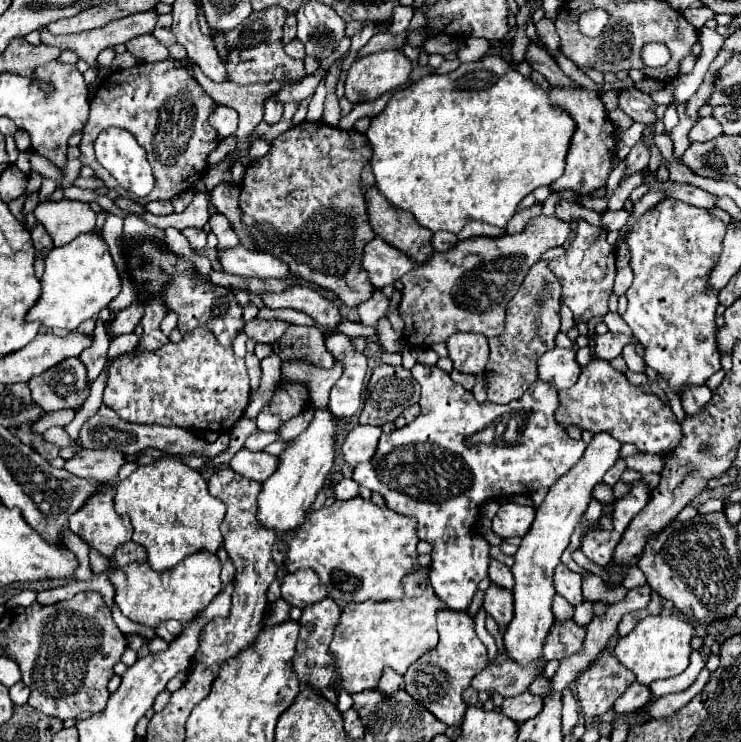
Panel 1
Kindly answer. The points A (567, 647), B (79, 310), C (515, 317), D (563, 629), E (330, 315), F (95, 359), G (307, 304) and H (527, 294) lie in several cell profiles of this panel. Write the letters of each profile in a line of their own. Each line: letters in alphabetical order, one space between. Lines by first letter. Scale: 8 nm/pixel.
A D
B
C H
E G
F

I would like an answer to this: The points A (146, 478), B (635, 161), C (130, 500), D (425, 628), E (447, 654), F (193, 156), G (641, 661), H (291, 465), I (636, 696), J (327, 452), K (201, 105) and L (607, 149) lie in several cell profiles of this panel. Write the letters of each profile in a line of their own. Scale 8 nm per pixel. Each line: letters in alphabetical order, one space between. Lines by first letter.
A C
B
D
E
F K
G
H J
I
L

